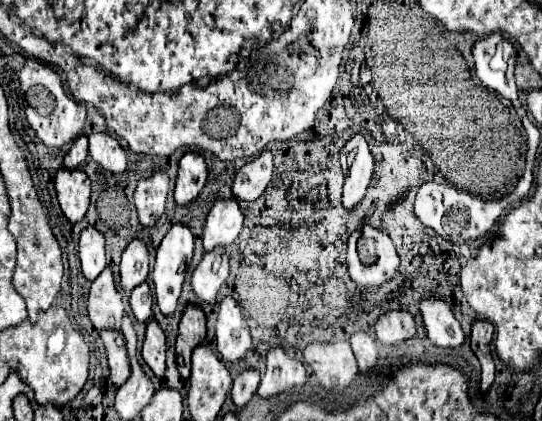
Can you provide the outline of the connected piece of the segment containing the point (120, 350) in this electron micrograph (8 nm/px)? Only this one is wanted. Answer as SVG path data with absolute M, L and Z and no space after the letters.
M101 330L99 336L101 336L105 350L107 350L109 368L111 368L111 382L115 388L119 388L125 382L125 378L131 376L131 364L129 364L129 356L127 356L125 338L117 330Z

